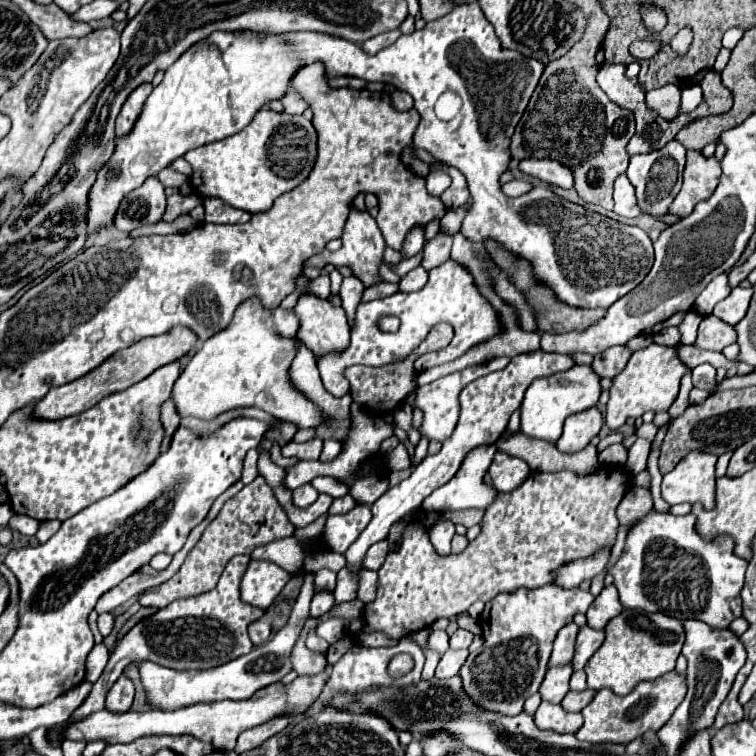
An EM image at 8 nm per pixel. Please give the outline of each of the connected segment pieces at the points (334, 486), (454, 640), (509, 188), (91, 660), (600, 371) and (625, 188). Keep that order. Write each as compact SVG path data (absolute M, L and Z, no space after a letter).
M314 478L312 486L318 490L318 492L324 492L332 498L340 498L340 496L346 496L348 494L348 486L334 480L334 478Z
M458 628L452 636L450 636L450 648L468 648L472 644L472 632Z
M510 180L506 184L506 194L508 196L522 196L522 194L526 194L530 190L532 190L532 184L526 182L526 180Z
M96 644L87 656L85 680L94 684L98 680L98 676L102 674L106 662L108 662L108 648L104 644Z
M612 346L610 350L604 350L594 356L592 370L602 378L614 378L624 370L630 356L632 350L628 350L626 346Z
M620 174L614 182L614 212L624 216L624 218L636 218L642 214L638 202L636 202L636 192L634 186L630 184L626 174Z

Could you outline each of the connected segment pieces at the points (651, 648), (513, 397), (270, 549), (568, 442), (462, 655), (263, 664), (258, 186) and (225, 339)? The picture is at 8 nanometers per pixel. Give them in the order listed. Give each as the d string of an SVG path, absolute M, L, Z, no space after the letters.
M624 610L614 620L608 622L606 640L596 650L596 654L586 664L588 688L602 690L610 688L614 694L628 694L638 682L654 680L676 666L684 644L684 626L680 620L670 618L662 612L644 612L644 610Z
M541 349L536 352L530 352L530 354L520 354L516 356L504 370L500 372L492 372L484 378L478 378L474 382L470 382L462 392L460 392L460 420L458 420L458 426L456 430L452 432L452 436L448 440L444 440L442 448L438 454L434 456L426 456L412 472L410 478L402 480L400 484L392 486L386 494L382 494L374 504L372 504L372 520L370 524L364 528L364 532L356 538L356 542L346 550L346 560L348 560L348 568L354 572L366 550L384 540L388 536L388 530L394 522L398 522L402 516L406 516L408 512L416 510L418 506L422 506L422 500L434 492L436 488L444 486L460 468L462 460L466 458L466 454L476 448L476 446L482 446L482 444L496 444L502 432L505 432L506 426L508 426L508 420L515 410L520 408L522 404L522 398L524 398L524 392L526 388L530 386L533 380L540 378L540 376L552 376L556 372L563 372L574 366L571 355L558 354L558 353L546 353Z
M282 538L282 540L274 540L272 544L258 546L250 554L250 558L254 560L266 558L266 560L278 562L278 566L282 566L286 572L296 574L298 570L302 570L306 554L308 554L306 546L298 538Z
M596 406L568 416L564 422L564 432L556 442L558 450L562 452L582 450L600 432L602 424L604 424L604 418Z
M446 650L440 658L440 664L436 668L436 676L438 678L450 678L454 674L458 674L458 670L462 668L462 664L466 662L468 650Z
M308 572L306 580L302 584L300 596L296 600L296 604L292 606L290 618L286 622L286 626L282 630L278 630L274 634L272 640L268 640L262 646L256 646L250 654L236 658L224 666L218 668L210 668L210 670L190 670L190 672L176 672L164 666L158 666L154 662L142 662L138 666L140 670L140 678L142 684L146 688L146 698L148 704L154 708L162 708L162 710L178 710L182 706L192 706L198 702L218 702L218 700L244 700L250 698L256 690L266 688L270 684L280 682L288 672L292 672L292 648L308 620L308 610L310 610L310 600L312 600L312 592L314 592L314 574Z
M264 108L238 134L212 142L212 144L206 144L206 146L198 146L198 148L186 152L184 158L194 168L194 176L190 178L194 192L198 192L204 198L212 198L212 196L222 198L230 206L236 206L250 214L258 214L258 212L270 210L270 204L274 204L274 200L278 196L294 190L296 186L300 186L300 182L304 178L308 178L308 174L316 162L316 130L314 130L312 122L306 120L304 116L292 116L286 112L278 114L278 112Z
M248 298L238 306L226 330L208 338L192 356L174 384L172 398L180 416L198 416L210 420L226 410L240 406L258 406L274 418L294 422L296 426L320 426L328 418L290 382L290 364L296 354L298 316L294 310L268 310L258 298Z

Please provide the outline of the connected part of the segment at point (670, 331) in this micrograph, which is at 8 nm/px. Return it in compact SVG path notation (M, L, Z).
M666 328L658 334L654 334L654 344L662 344L662 346L676 346L680 344L680 332L678 328Z

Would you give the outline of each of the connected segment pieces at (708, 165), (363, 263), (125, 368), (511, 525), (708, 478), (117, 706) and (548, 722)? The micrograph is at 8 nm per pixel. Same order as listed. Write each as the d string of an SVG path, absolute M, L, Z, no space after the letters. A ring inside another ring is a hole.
M688 150L688 160L684 168L684 184L674 202L670 204L670 214L676 216L688 216L694 206L710 194L714 194L714 186L718 186L718 176L722 174L720 160L706 158L698 150Z
M352 208L350 216L348 216L348 220L346 220L346 226L344 226L342 248L336 250L336 252L324 250L324 252L312 256L312 258L309 258L304 263L304 267L324 268L326 264L332 264L332 266L336 266L336 268L348 266L348 268L354 272L354 276L360 278L366 288L370 288L370 286L382 282L382 278L378 276L378 270L380 270L382 260L384 260L384 250L386 250L386 242L384 242L384 238L382 238L382 232L380 232L376 220L374 220L370 214L358 212L356 208Z
M174 326L172 330L168 330L160 336L144 338L144 340L132 344L130 348L124 348L124 350L112 354L106 362L102 362L98 368L88 372L86 376L82 376L82 378L78 378L70 384L58 386L58 388L50 388L50 392L34 406L32 416L42 418L42 420L60 420L60 418L66 418L66 416L80 414L80 412L92 408L94 404L98 404L102 398L110 396L112 392L126 390L128 386L144 380L146 376L150 376L160 366L180 360L182 356L186 356L196 346L196 342L198 342L198 336L186 326Z
M602 464L600 470L596 470L594 474L590 476L578 476L578 474L570 474L570 470L560 470L558 474L542 474L542 472L530 472L530 476L526 478L526 482L522 482L516 490L512 492L498 492L494 502L490 504L490 508L486 510L482 522L480 522L480 534L476 536L474 542L468 544L468 548L462 552L462 554L450 554L450 556L438 556L436 550L430 546L430 540L428 540L428 532L420 526L420 524L410 524L404 532L404 540L402 544L388 552L386 556L386 562L382 564L382 568L378 570L378 576L380 576L380 586L378 586L378 598L370 604L366 604L364 608L364 620L366 620L366 626L362 632L356 634L356 638L364 636L364 634L370 634L370 632L384 632L388 634L390 638L402 638L402 636L408 636L410 632L416 632L416 630L422 630L426 626L430 626L432 622L436 622L438 618L452 618L452 616L458 616L458 614L464 614L476 600L482 600L482 602L490 602L496 594L500 592L512 592L516 588L540 588L548 582L554 580L554 570L558 570L558 566L564 566L564 562L574 562L574 558L588 558L590 554L594 554L594 550L600 550L602 546L614 546L616 542L616 534L618 534L618 518L616 518L616 508L620 504L620 500L624 498L624 494L628 492L630 488L630 476L628 476L628 470L626 466L622 464Z
M700 450L690 452L682 458L676 468L664 474L662 480L662 498L674 506L682 502L700 502L706 510L714 508L716 494L716 476L714 464L718 456L706 454Z
M122 674L106 694L106 710L126 712L132 706L132 698L134 698L134 684L130 678Z
M542 700L540 708L534 714L534 720L536 720L538 728L542 728L542 730L554 730L558 734L568 734L568 732L574 734L582 726L582 722L584 722L582 714L566 712L560 704L544 702L544 700Z

